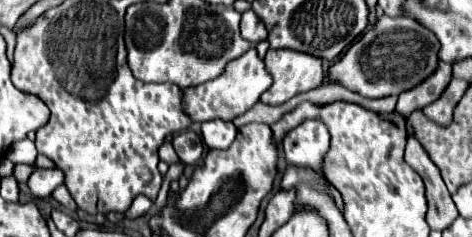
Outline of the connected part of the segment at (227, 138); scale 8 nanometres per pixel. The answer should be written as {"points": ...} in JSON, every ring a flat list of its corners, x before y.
{"points":[[209,120,201,126,201,140,207,148,227,148,235,140,237,128,225,120]]}

